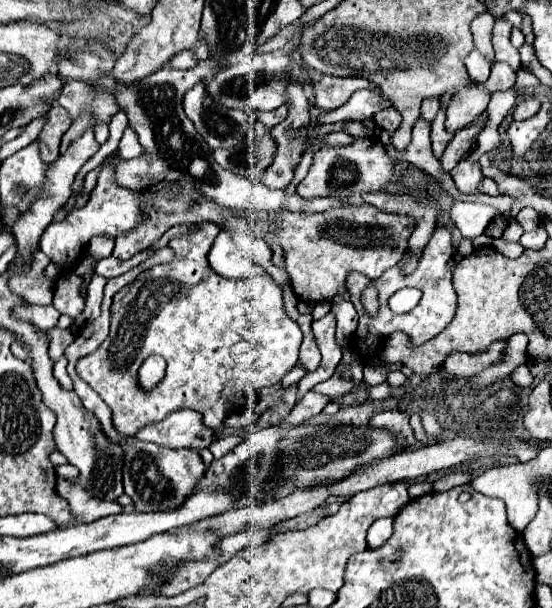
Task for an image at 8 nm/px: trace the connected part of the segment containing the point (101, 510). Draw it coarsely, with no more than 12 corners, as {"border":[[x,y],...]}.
{"border":[[63,477],[57,495],[69,503],[75,523],[117,515],[119,503],[91,497]]}

